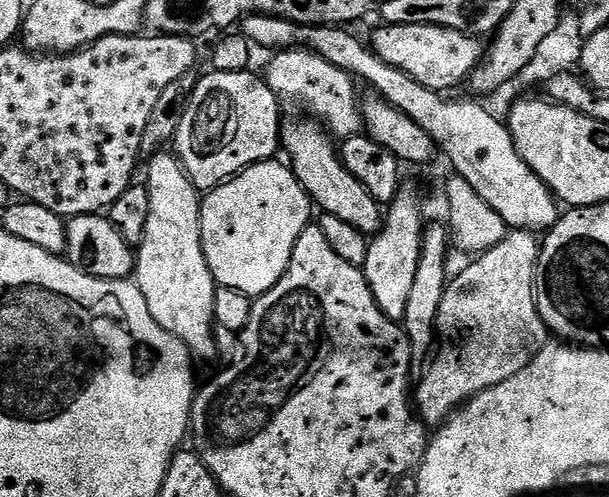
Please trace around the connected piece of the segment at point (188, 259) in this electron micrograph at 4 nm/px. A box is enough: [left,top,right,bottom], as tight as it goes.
[134,153,218,360]

